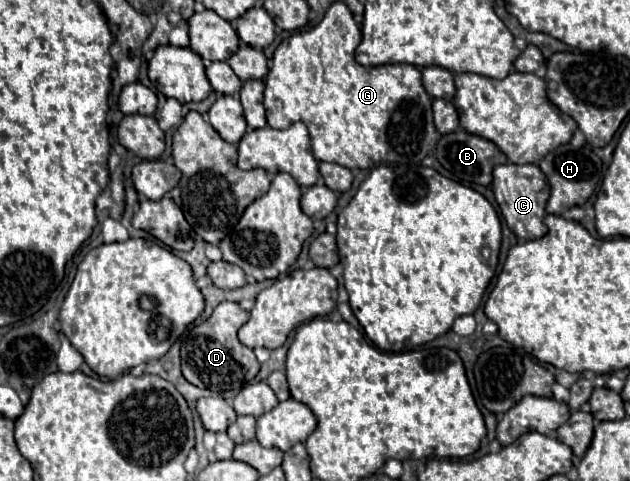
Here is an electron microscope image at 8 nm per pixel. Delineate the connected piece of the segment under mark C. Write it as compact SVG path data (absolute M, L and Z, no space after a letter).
M498 165L494 167L494 181L492 181L492 191L496 197L496 203L502 211L502 217L508 225L508 229L518 237L518 239L540 239L546 235L546 203L550 197L550 187L546 183L546 175L540 171L538 165Z

